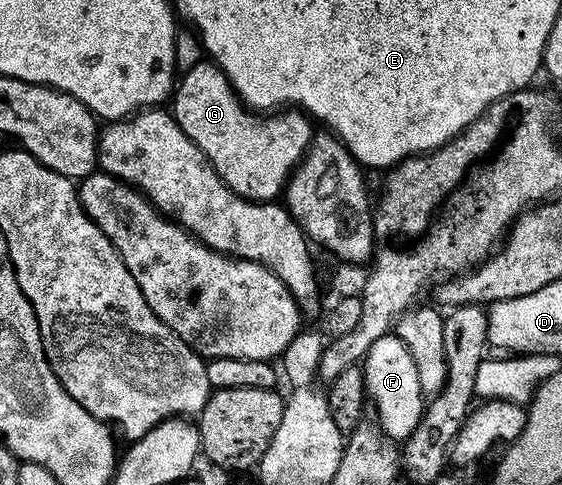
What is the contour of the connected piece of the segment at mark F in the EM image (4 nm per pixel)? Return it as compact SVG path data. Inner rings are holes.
M389 335L372 344L362 362L364 370L364 388L367 400L376 408L374 414L383 433L390 440L403 443L418 427L424 414L426 395L422 391L422 383L418 383L418 367L414 367L414 359L410 359L410 351L402 343L402 339Z

